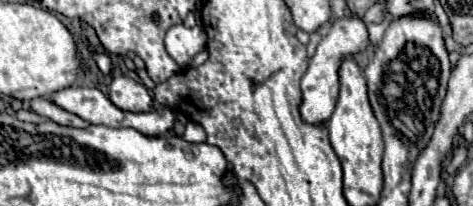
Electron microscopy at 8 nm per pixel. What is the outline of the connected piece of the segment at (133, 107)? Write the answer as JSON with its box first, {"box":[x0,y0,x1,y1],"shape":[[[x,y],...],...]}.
{"box":[109,76,153,112],"shape":[[[115,76],[113,78],[113,82],[109,86],[109,100],[117,108],[127,110],[127,112],[149,112],[149,110],[153,110],[153,98],[149,98],[149,90],[129,76]]]}

